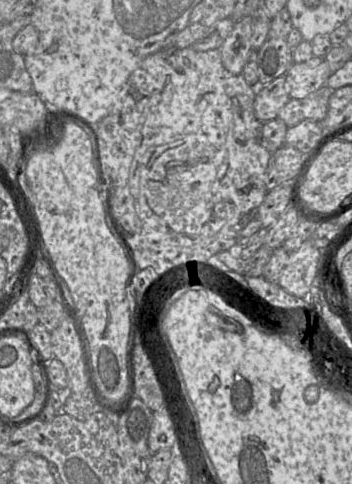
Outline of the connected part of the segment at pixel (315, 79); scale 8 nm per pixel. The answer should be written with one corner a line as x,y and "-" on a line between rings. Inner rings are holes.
324,57
293,63
285,74
290,99
304,100
326,85
332,74

